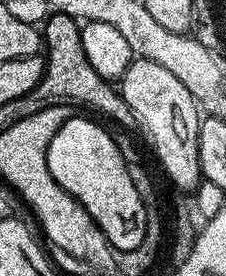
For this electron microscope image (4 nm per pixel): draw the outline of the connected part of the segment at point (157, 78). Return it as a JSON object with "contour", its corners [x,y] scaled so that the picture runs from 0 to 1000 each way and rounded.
{"contour":[[[584,214],[571,254],[553,254],[535,293],[544,362],[588,399],[602,438],[650,475],[686,565],[721,623],[792,681],[858,688],[881,678],[898,634],[881,583],[881,453],[889,395],[854,341],[695,225]]]}

